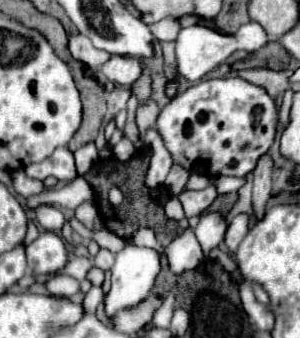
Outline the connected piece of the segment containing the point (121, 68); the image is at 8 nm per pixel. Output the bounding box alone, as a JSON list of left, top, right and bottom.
[102,55,142,85]

